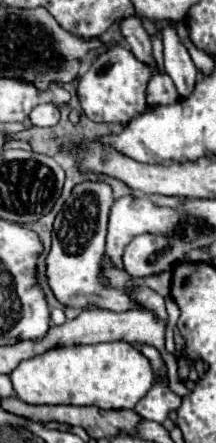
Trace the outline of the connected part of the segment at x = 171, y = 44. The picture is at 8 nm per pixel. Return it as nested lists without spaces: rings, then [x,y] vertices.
[[[174,27],[162,29],[162,37],[164,37],[164,69],[172,77],[178,95],[184,99],[188,97],[188,93],[192,93],[196,85],[198,69],[192,63],[190,53],[186,51]]]

